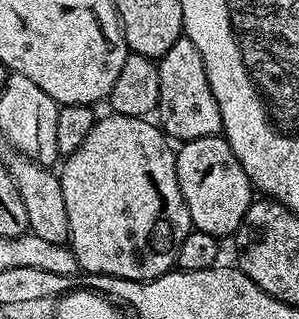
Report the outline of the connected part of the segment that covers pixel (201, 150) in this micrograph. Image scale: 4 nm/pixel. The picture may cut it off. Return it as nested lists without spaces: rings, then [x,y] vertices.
[[[223,136],[199,138],[183,143],[176,150],[176,175],[182,196],[186,200],[186,208],[190,212],[193,227],[202,232],[210,232],[215,238],[223,239],[224,234],[235,235],[248,211],[248,206],[254,201],[254,187],[248,181],[242,164],[238,164],[238,156],[230,148]]]

